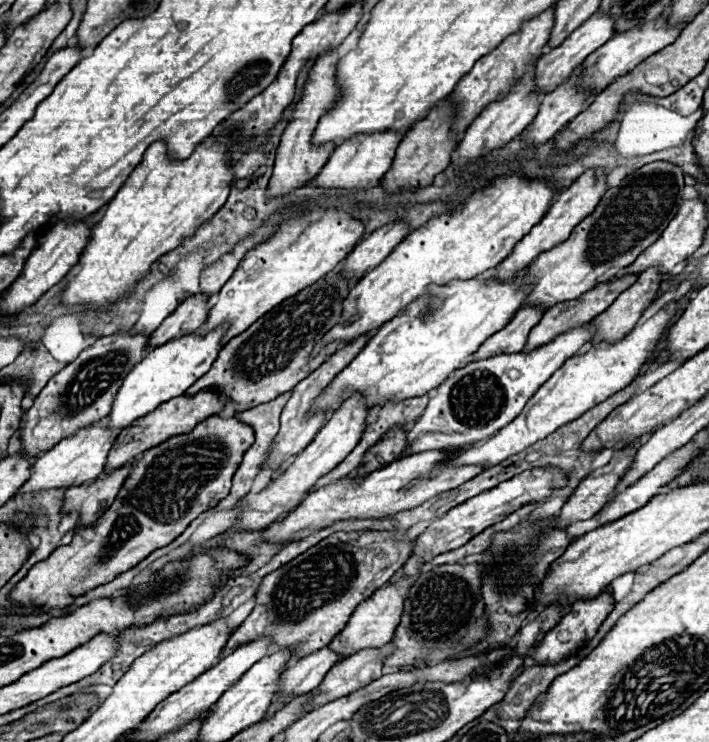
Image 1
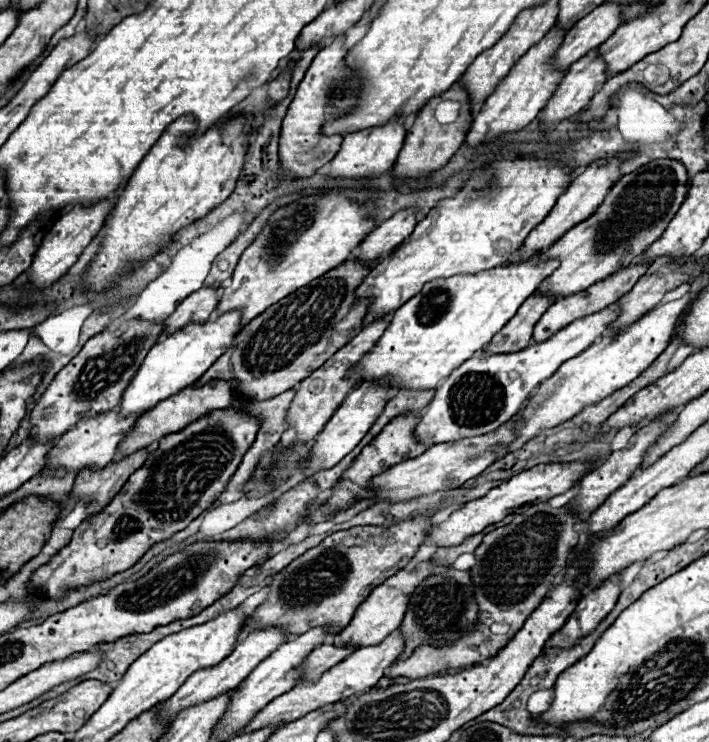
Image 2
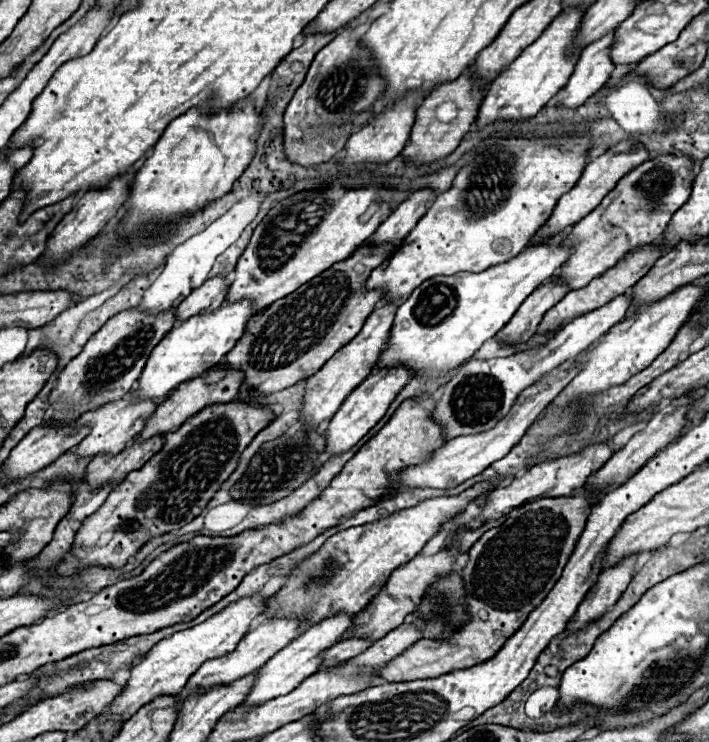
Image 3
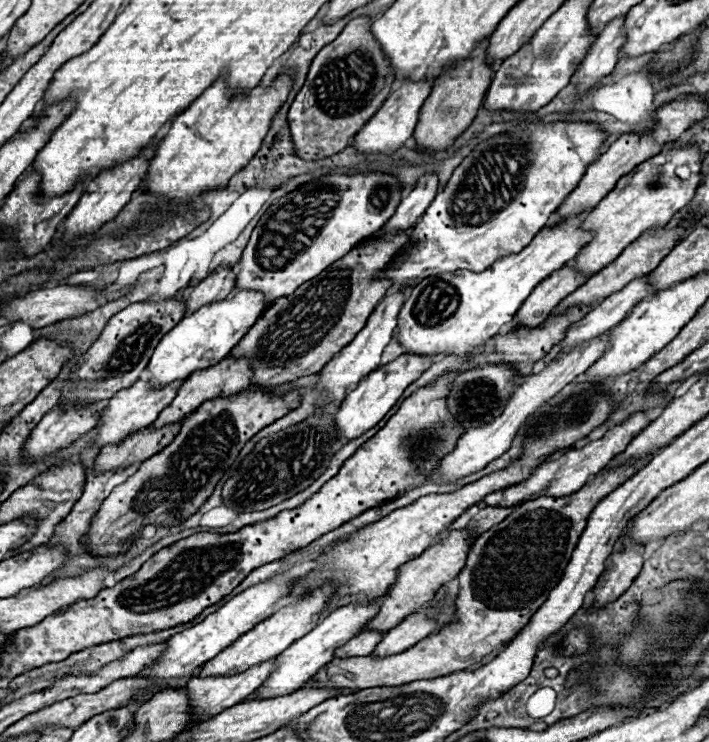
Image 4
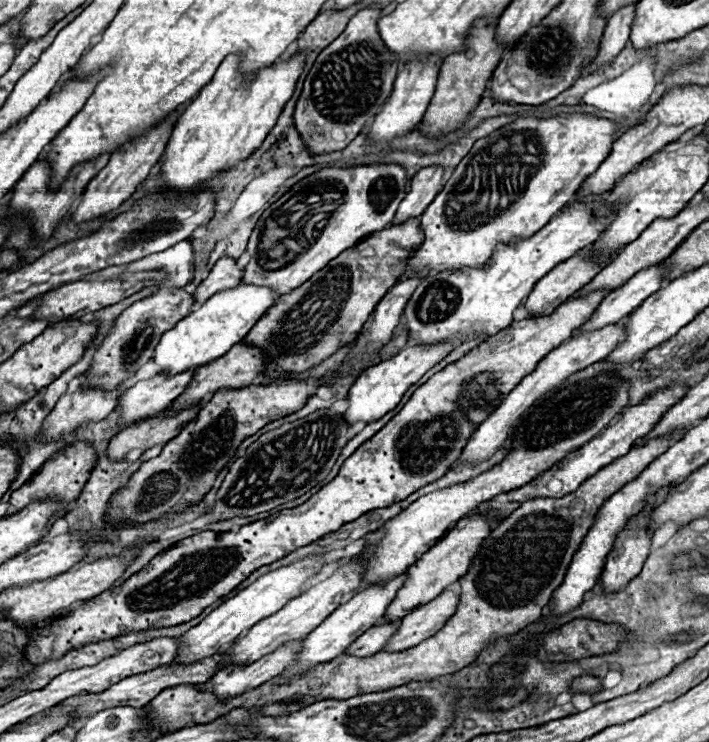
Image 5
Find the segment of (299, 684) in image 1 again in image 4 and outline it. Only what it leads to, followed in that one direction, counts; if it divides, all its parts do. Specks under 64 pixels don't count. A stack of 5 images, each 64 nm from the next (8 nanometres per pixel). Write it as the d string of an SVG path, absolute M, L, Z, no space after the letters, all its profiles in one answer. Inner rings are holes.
M366 630L362 634L358 634L356 638L352 638L350 642L346 642L342 648L336 650L336 656L370 656L376 648L378 642L382 642L384 632L378 630Z

